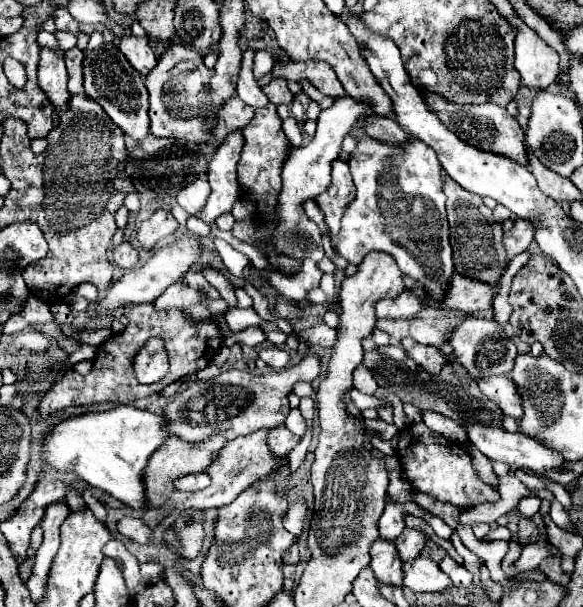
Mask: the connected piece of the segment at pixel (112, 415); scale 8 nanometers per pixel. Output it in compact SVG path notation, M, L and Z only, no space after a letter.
M117 405L101 413L75 415L49 427L43 435L41 453L53 469L61 473L73 471L89 485L113 495L143 515L149 507L143 497L141 473L151 453L159 449L163 441L167 441L167 423L163 417L133 405Z

